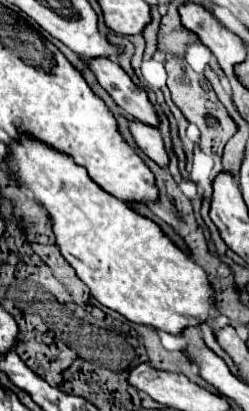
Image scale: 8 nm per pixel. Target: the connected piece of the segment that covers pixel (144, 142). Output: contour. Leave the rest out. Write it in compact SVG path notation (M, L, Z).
M128 117L128 127L130 127L130 133L136 141L136 145L152 159L156 161L158 165L166 165L168 163L168 155L164 151L164 145L162 145L162 137L160 137L160 131L158 129L152 129L152 125L140 125L140 121L136 121L134 117Z

